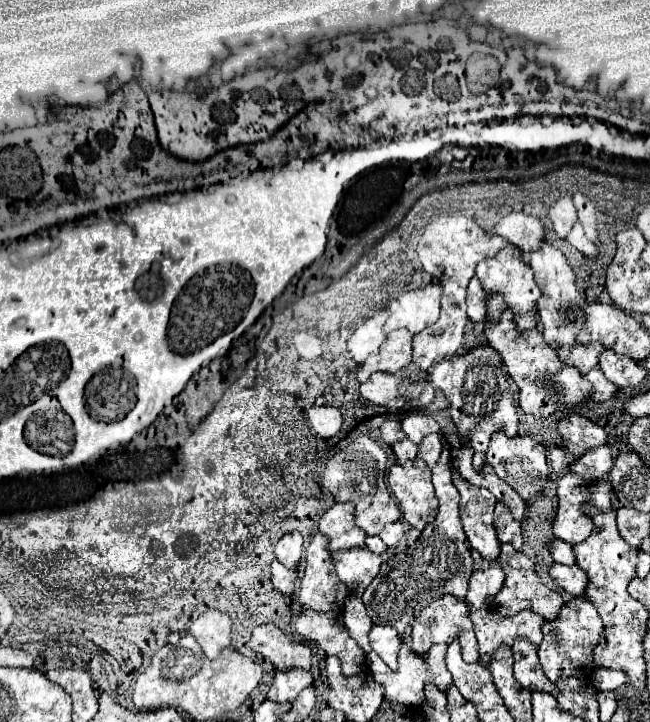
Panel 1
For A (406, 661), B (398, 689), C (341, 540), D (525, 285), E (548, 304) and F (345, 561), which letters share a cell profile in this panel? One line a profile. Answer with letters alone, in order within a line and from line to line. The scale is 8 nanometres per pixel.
A B
C
D
E
F

